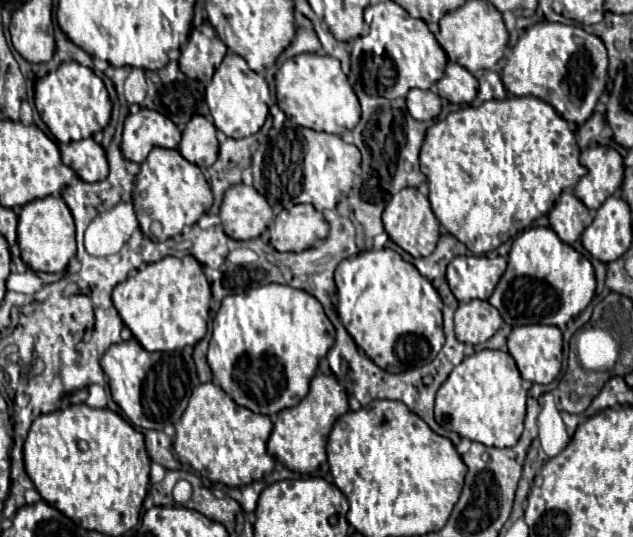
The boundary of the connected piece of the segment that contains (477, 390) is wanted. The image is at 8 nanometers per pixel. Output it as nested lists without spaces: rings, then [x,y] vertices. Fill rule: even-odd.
[[[483,349],[465,357],[447,377],[447,381],[439,387],[435,397],[435,421],[457,433],[459,437],[467,437],[471,441],[483,443],[485,447],[513,447],[521,433],[523,433],[523,419],[525,419],[525,399],[527,391],[523,389],[523,379],[517,371],[513,357],[507,351],[491,351]]]

